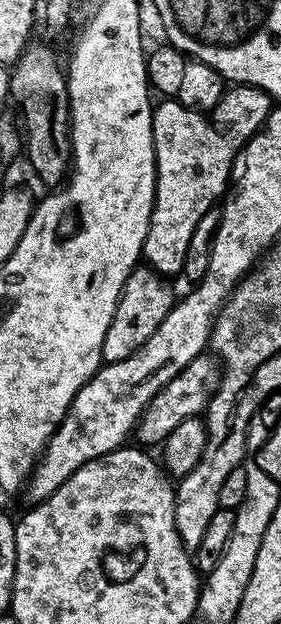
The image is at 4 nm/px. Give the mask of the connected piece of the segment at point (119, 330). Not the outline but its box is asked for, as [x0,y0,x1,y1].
[103,265,173,363]

